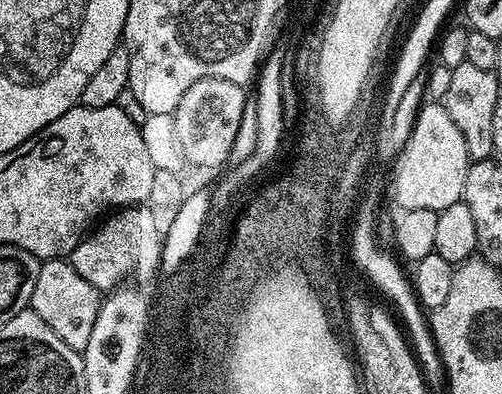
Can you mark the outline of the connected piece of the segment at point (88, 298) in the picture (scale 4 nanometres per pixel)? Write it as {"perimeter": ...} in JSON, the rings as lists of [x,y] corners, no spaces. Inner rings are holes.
{"perimeter":[[[66,258],[40,262],[30,310],[35,311],[37,317],[41,317],[41,321],[45,321],[45,325],[49,325],[49,329],[53,329],[53,333],[57,333],[57,337],[69,345],[69,349],[80,353],[85,350],[92,336],[93,325],[96,324],[100,304],[101,292],[89,285],[89,281],[85,281],[85,277],[81,277],[81,273],[77,273],[77,269],[73,269]]]}

